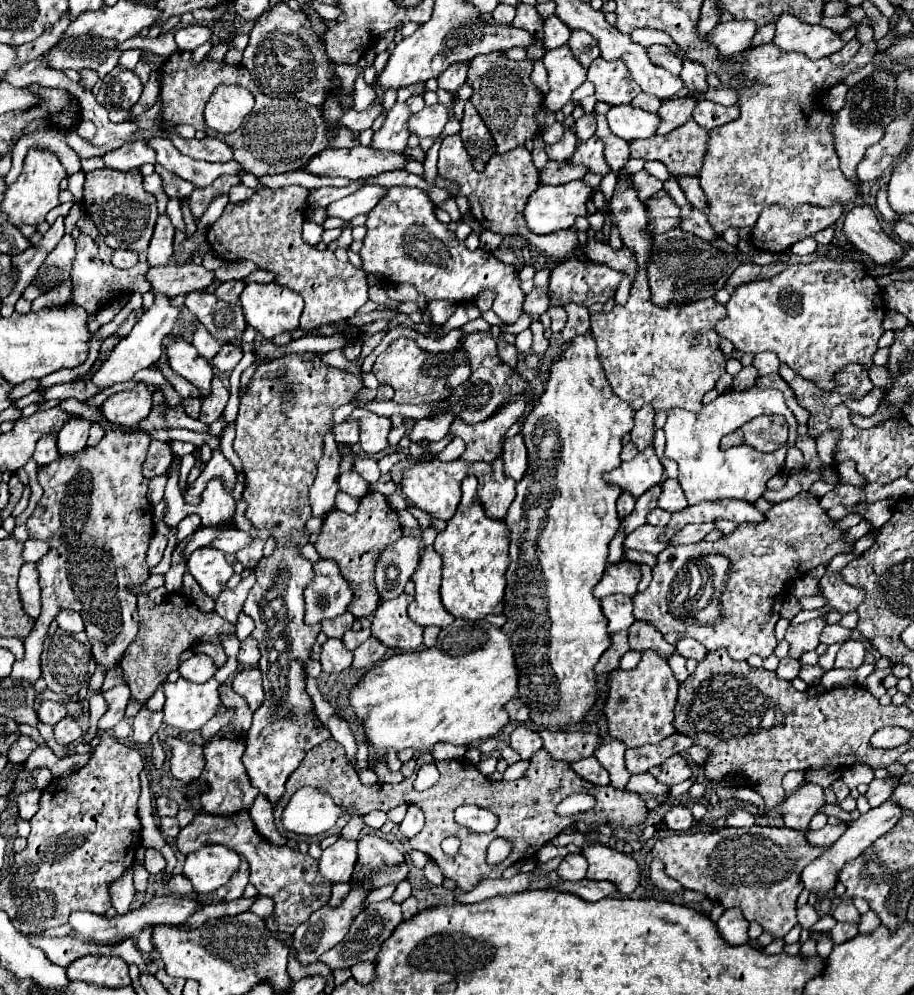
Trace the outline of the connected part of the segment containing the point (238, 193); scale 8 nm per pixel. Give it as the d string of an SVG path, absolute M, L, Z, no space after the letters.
M241 183L231 188L228 196L230 202L236 201L236 203L240 203L251 198L254 193L255 191L253 189L246 187L243 183Z

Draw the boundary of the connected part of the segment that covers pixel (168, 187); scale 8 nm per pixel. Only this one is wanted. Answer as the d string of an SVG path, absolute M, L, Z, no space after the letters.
M155 164L157 174L163 178L163 188L167 196L175 196L175 198L185 198L191 194L191 190L195 188L193 184L187 184L185 180L179 180L179 176L175 176L173 172L167 172L161 164Z

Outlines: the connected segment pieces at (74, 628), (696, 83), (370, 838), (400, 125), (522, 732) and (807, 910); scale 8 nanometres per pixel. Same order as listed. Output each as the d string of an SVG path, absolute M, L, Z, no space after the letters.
M63 610L63 612L57 614L55 620L57 620L59 628L65 630L65 632L77 634L77 632L83 630L83 620L81 620L81 616L75 610Z
M683 60L683 70L679 76L685 82L685 88L691 96L695 96L695 92L705 92L709 88L705 80L707 68L703 68L703 64L691 64L691 60Z
M365 834L359 840L359 860L357 868L363 866L361 874L367 876L373 872L373 868L393 866L403 860L403 854L385 838L379 838L375 834Z
M415 84L411 88L401 88L399 96L397 96L397 104L389 110L387 120L383 122L381 130L375 132L371 148L373 150L391 150L391 152L399 152L403 154L407 148L407 120L411 116L411 112L405 106L405 100L411 98L413 94L421 94L423 92L423 84Z
M519 724L519 726L511 732L509 744L521 754L523 760L529 760L537 750L543 748L543 740L541 740L539 732L527 728L525 724Z
M805 904L805 906L797 908L797 920L799 920L801 928L809 930L809 928L811 928L815 922L819 922L819 912L817 912L813 906Z

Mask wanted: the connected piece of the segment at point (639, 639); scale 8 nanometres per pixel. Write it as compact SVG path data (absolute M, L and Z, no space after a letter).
M635 621L630 626L628 643L631 650L653 649L661 652L663 658L669 658L675 650L675 645L669 644L655 627L645 621Z

